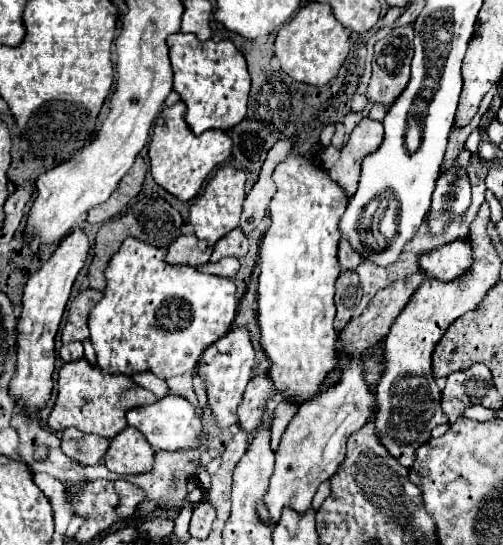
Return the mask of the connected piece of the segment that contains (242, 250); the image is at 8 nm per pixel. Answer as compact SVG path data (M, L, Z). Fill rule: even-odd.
M235 228L235 230L231 230L227 236L223 236L223 240L219 240L219 242L215 244L211 262L219 262L219 260L225 258L225 256L243 258L243 256L247 254L247 250L249 250L249 244L247 244L245 234L241 232L241 228Z

